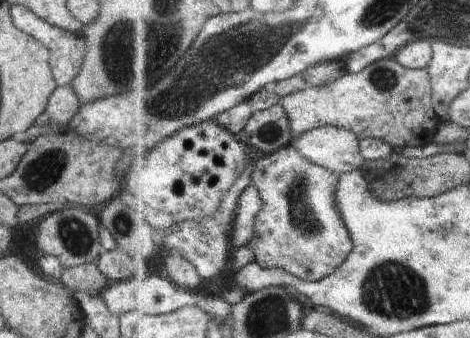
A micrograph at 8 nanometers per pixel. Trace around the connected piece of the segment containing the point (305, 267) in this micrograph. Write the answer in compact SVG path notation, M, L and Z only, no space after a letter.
M284 147L272 154L260 154L253 172L253 185L262 191L264 211L256 223L256 239L250 241L249 248L256 256L256 263L263 270L278 267L296 275L306 282L318 282L332 276L348 261L355 249L350 229L342 217L342 211L336 201L336 191L340 183L340 174L320 167L308 161L298 149Z

